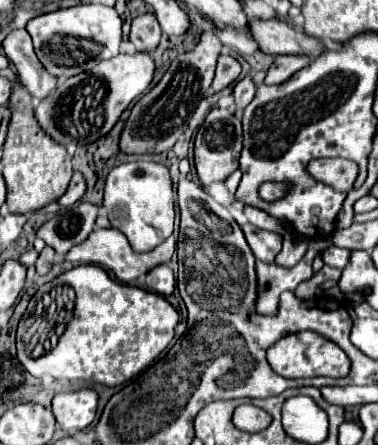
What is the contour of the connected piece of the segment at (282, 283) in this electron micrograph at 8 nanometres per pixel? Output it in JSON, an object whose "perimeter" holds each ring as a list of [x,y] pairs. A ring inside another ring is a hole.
{"perimeter":[[[331,237],[309,241],[309,247],[303,255],[303,259],[293,267],[281,267],[275,261],[263,263],[255,261],[257,271],[257,301],[255,301],[255,313],[259,315],[275,315],[279,307],[279,297],[283,291],[293,291],[301,281],[307,281],[313,275],[311,263],[313,257],[331,245]]]}

